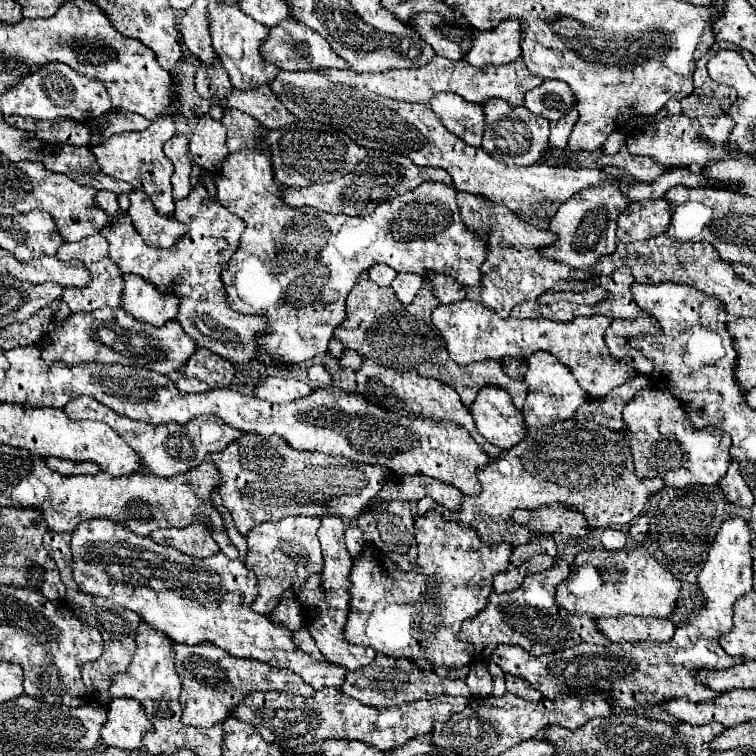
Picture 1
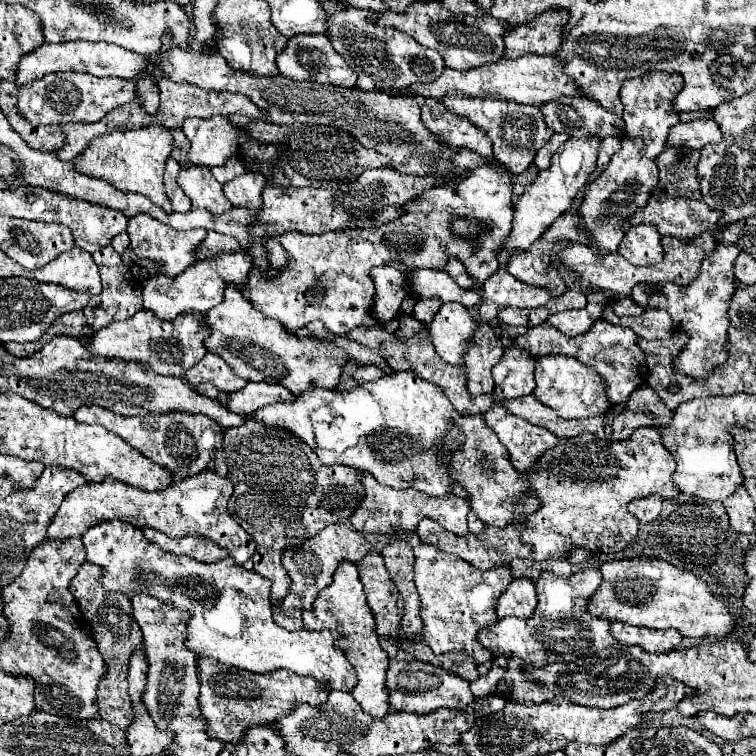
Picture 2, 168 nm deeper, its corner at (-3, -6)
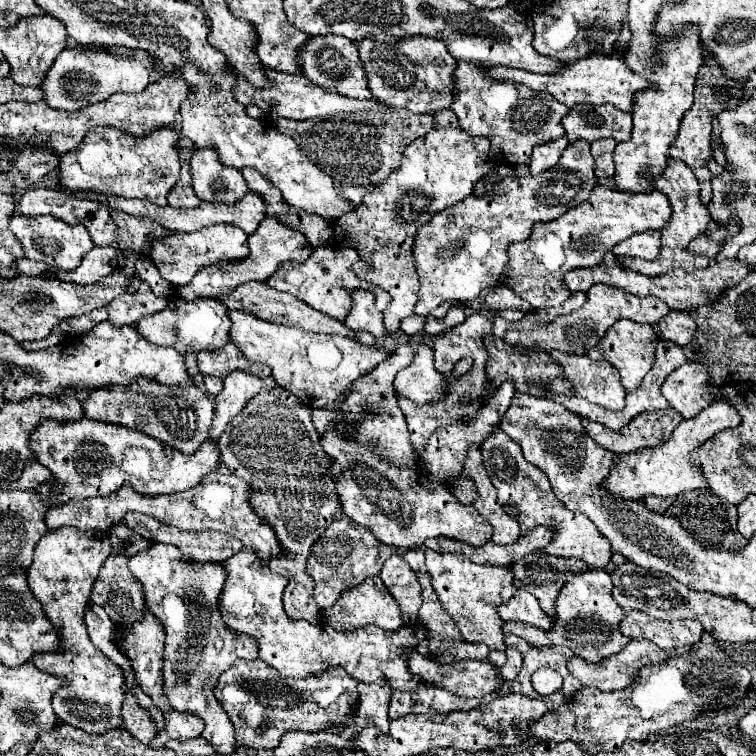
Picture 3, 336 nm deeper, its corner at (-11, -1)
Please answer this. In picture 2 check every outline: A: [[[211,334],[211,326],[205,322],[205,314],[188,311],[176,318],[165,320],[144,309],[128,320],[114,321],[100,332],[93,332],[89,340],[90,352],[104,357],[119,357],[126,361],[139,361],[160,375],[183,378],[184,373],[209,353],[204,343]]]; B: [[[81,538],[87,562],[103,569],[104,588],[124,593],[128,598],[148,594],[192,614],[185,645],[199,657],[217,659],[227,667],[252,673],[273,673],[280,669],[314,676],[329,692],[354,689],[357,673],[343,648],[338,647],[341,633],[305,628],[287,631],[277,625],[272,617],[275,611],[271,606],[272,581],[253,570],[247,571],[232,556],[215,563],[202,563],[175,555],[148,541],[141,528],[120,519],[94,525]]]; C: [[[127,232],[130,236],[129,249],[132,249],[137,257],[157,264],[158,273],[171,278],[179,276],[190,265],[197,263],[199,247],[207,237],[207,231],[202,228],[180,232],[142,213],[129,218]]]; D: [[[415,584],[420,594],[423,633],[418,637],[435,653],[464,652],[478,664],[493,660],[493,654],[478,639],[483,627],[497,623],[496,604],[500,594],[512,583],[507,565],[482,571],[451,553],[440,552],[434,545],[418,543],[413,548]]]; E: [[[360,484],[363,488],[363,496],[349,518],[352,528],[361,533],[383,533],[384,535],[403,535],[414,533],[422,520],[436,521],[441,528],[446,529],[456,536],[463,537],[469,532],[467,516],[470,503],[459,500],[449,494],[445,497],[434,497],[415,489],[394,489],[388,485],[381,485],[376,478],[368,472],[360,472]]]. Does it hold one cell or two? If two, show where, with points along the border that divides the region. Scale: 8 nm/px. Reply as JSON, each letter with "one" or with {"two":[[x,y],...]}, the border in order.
{"A":"one","B":"one","C":"one","D":"one","E":"one"}

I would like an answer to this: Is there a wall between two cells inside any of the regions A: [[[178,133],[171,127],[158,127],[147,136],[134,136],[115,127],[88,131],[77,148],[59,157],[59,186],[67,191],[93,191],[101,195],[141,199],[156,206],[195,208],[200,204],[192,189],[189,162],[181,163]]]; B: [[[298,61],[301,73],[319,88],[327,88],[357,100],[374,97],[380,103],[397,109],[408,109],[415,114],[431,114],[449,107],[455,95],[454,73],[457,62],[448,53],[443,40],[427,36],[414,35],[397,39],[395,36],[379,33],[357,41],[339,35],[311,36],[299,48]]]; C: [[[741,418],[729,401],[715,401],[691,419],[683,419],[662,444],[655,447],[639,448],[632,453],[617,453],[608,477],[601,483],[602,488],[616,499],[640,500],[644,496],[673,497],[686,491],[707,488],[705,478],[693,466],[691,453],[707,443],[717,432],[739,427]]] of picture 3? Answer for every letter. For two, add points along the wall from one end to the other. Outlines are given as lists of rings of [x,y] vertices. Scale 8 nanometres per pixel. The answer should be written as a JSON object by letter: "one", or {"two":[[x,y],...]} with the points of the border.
{"A":{"two":[[181,163],[178,177],[166,196],[168,204]]},"B":{"two":[[355,41],[359,62],[366,74],[367,88],[372,96]]},"C":"one"}

